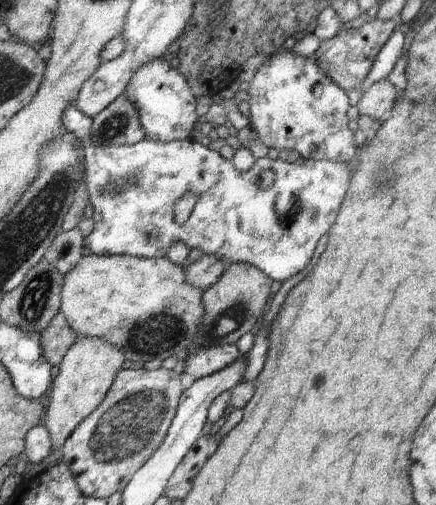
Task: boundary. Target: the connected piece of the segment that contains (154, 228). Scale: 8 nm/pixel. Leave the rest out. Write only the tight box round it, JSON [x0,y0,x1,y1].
[62,105,352,282]

